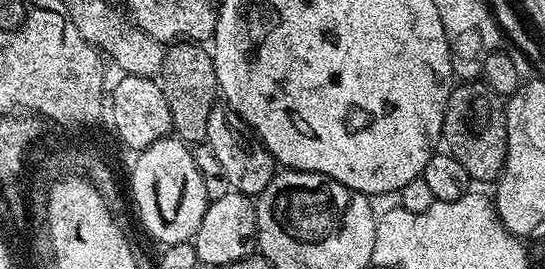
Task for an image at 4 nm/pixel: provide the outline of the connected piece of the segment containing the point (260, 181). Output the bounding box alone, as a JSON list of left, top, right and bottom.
[205,104,277,195]

